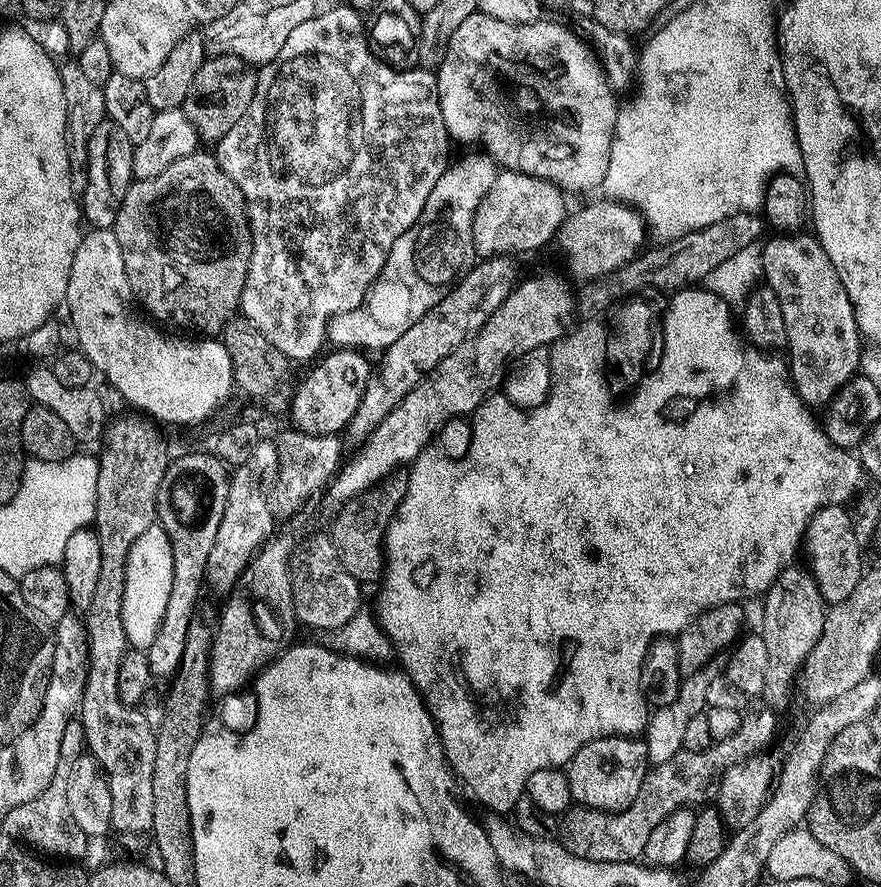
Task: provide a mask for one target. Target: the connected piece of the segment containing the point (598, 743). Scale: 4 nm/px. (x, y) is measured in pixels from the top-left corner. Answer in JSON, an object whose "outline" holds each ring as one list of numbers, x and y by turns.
{"outline":[[598,738,589,744,581,744,578,751,573,752,566,765,570,794,577,805,593,808,596,812,615,814,624,812,634,802,639,793,641,773,636,773,628,764,620,761,620,744,616,740]]}

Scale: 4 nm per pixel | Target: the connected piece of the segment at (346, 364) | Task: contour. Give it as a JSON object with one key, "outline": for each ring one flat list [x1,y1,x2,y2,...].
{"outline":[[332,350,332,353,305,378,295,385,290,401,292,410,291,427,310,435,335,437,336,432,343,433,360,405,370,364,356,350]]}

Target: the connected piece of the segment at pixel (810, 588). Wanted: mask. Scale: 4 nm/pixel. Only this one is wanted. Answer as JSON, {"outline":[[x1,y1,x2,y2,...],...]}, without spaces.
{"outline":[[784,567,767,587,762,610,762,629,760,635,766,643,768,666,768,684,782,682,790,684,792,670,800,666,808,648,814,647,816,636,825,625,826,605,817,582,811,573,800,568]]}

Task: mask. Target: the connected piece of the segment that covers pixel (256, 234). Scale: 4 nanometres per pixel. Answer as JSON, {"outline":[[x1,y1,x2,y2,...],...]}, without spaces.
{"outline":[[320,18,307,20,302,22,302,26,298,26,298,30,294,30,294,34,290,34,290,38,286,38,286,46,282,46,282,50,278,50,276,57,270,61,269,64,263,65,259,69,256,76,256,88,252,96,249,98,248,105,238,122,234,122,234,126,230,126,230,130,226,130,226,134,220,140,219,144,215,145,214,155,220,169,232,179,233,186,236,187,237,193,241,197,245,196,248,199,248,224,252,227,252,253,248,256,248,264,246,260,246,275,244,278,244,287,239,289,238,296,240,296,240,308,244,311,244,316,249,320,247,323,253,329,257,328,270,343,273,344,273,349,276,352,282,352,293,361,305,360,309,361,312,358,312,344,288,344,288,336,292,336,292,324,280,324,280,320,284,320,284,316,280,316,280,312,284,312,284,304,288,304,288,300,296,300,296,296,304,296,304,292,308,292,308,288,316,288,316,284,320,284,320,280,328,280,328,276,368,276,368,272,372,272,372,268,376,268,376,260,380,260,380,248,390,248,388,240,397,240,406,231,409,231,413,226,415,220,419,221,423,217,428,208,428,199,430,198,430,190,434,190,434,186,442,178,445,168,449,167,450,159,448,160,448,144,450,145,450,137,444,119,442,118,442,106,440,105,440,98,436,90,436,78,431,71,428,70,400,70,395,74,388,74,392,76,383,76,381,71,382,65,376,56,372,53,368,46,367,39,363,35,360,36,335,36,332,33,332,28,328,24,323,24]]}

